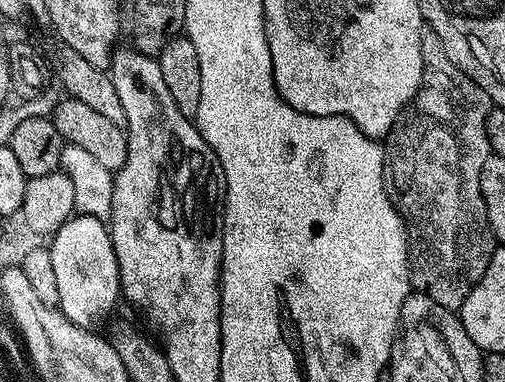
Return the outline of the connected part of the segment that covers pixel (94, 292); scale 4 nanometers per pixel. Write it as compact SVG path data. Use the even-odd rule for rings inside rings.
M72 215L52 234L47 259L55 274L58 308L74 324L94 327L119 302L119 267L106 223L95 216Z

